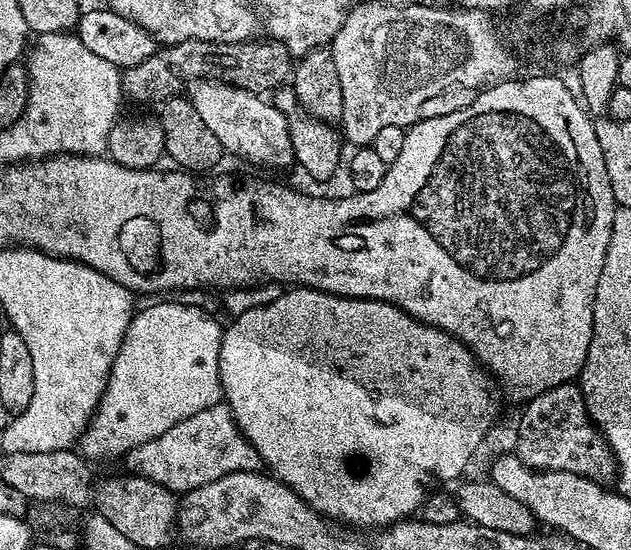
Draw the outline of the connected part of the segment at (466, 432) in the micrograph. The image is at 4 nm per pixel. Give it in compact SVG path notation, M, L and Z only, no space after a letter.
M289 287L278 292L271 303L251 307L236 314L230 321L233 322L224 326L219 347L219 379L224 404L228 405L241 434L255 447L262 466L277 480L291 487L291 491L299 494L323 517L358 529L383 529L397 521L412 518L424 505L430 490L440 486L437 485L440 481L456 482L462 476L460 473L468 467L469 460L476 455L477 448L484 443L493 425L490 378L470 349L458 337L417 321L390 301L372 301L370 297L336 297L334 293L325 293L321 289Z

